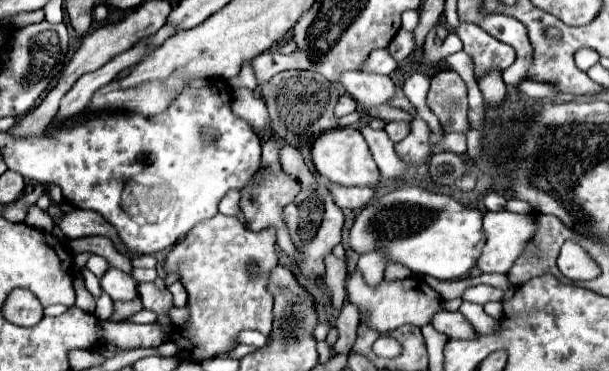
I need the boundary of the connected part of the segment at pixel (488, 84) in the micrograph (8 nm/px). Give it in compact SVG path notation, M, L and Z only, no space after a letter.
M491 70L485 76L479 78L479 88L483 92L483 98L487 104L497 108L505 100L505 82L501 78L501 70Z

